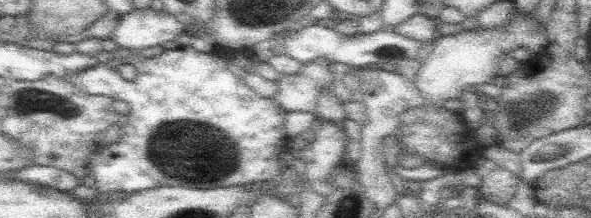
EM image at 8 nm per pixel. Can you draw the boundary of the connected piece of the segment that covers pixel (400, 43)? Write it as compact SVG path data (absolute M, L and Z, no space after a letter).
M317 22L298 31L282 31L274 36L286 48L286 53L298 60L307 63L324 56L333 63L341 64L344 68L377 67L384 63L398 65L402 60L420 59L419 51L424 42L404 37L395 29L382 28L373 34L361 33L347 36L337 32L326 22Z

